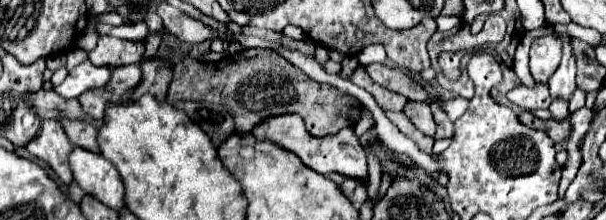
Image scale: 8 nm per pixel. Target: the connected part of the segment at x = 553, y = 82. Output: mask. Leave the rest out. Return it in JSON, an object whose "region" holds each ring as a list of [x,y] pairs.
{"region":[[[568,34],[560,36],[562,40],[562,62],[554,76],[548,80],[552,98],[570,98],[576,90],[576,56],[572,54],[572,38]]]}

